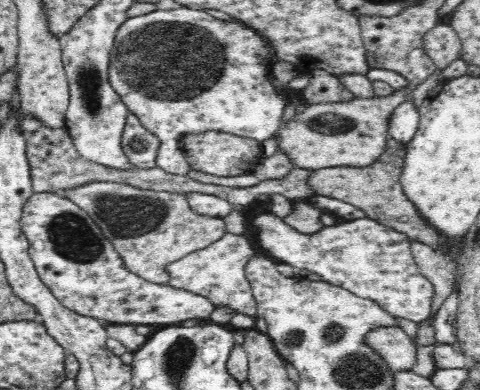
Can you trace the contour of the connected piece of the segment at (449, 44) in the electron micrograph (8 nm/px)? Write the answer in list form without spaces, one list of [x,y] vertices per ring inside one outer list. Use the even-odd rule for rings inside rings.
[[[439,23],[424,36],[424,50],[435,62],[436,69],[445,69],[459,58],[461,40],[450,24]]]

